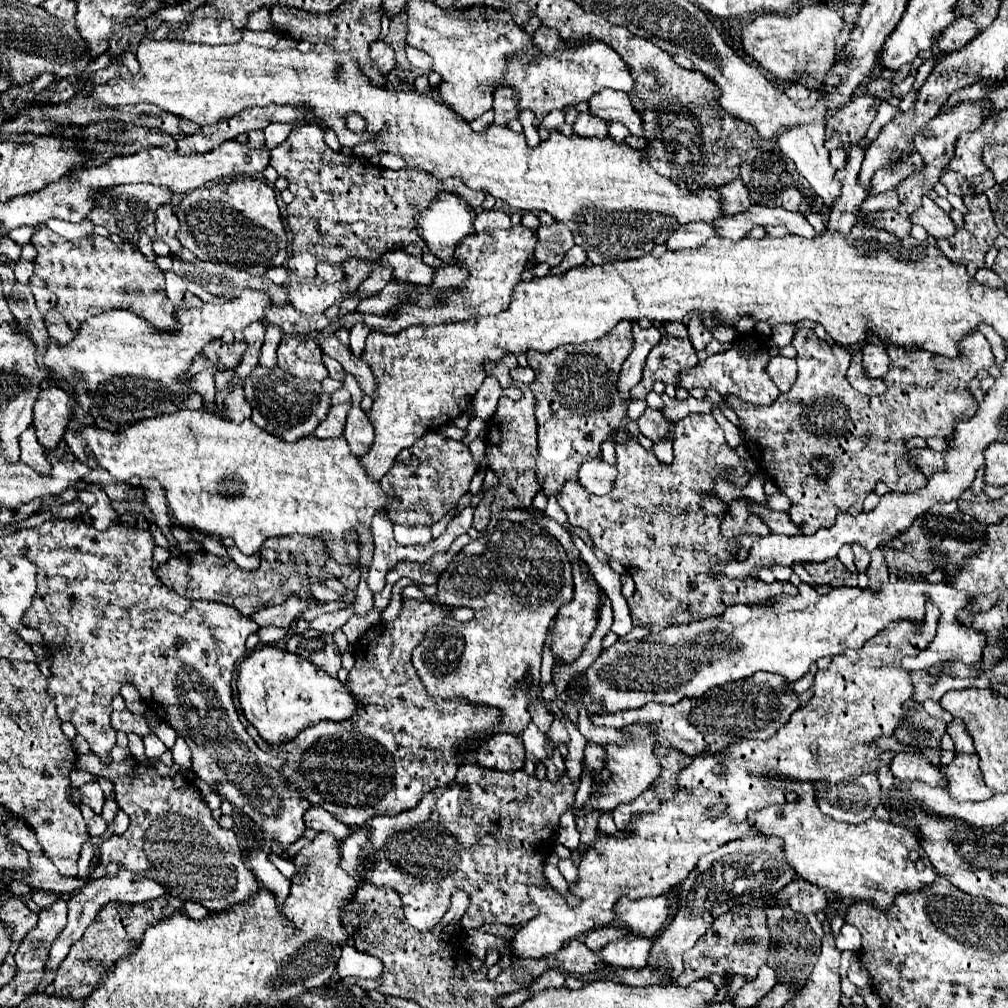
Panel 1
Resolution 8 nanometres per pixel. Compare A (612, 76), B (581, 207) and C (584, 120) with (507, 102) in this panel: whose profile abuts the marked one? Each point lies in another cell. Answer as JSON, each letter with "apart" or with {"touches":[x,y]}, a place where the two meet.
{"A":{"touches":[517,95]},"B":{"touches":[499,125]},"C":"apart"}

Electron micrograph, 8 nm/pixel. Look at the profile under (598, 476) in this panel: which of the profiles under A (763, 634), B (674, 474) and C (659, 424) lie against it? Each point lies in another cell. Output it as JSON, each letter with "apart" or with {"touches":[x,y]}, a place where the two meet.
{"A":"apart","B":{"touches":[600,494]},"C":"apart"}

